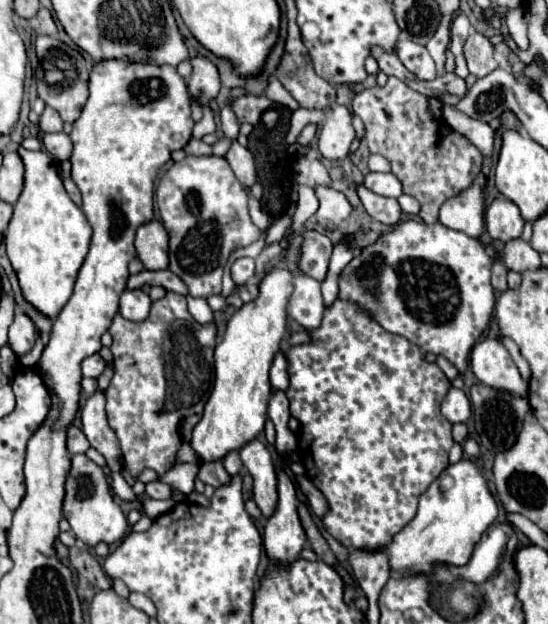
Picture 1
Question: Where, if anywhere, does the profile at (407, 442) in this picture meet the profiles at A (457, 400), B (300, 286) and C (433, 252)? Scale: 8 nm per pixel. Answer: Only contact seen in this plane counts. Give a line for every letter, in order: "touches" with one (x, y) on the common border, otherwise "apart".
A: touches (440, 408)
B: touches (321, 321)
C: touches (380, 326)

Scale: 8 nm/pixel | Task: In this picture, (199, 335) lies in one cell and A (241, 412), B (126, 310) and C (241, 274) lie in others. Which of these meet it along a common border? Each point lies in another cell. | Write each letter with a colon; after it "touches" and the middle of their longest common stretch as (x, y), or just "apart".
A: touches (213, 377)
B: touches (136, 321)
C: apart

